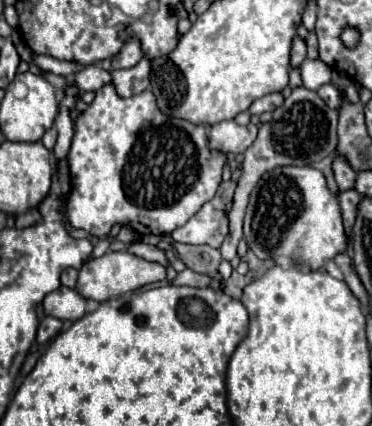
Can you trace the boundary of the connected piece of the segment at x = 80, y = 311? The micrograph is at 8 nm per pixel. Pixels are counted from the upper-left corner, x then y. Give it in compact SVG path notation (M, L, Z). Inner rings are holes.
M61 286L45 296L43 310L49 316L57 316L59 320L79 320L85 314L85 298L67 286Z

